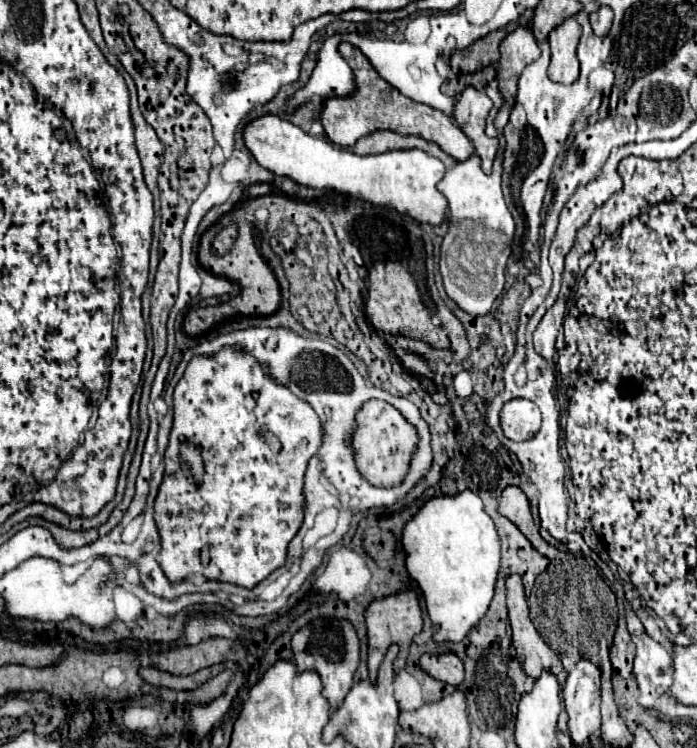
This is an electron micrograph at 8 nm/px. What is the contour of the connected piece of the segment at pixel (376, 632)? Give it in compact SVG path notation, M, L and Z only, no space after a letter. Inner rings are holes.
M403 591L391 597L385 597L381 601L373 601L365 613L365 621L367 621L367 637L369 637L369 681L375 683L377 677L377 669L387 653L387 649L397 643L399 645L399 654L395 659L395 673L399 673L405 667L407 661L407 653L409 653L409 645L411 639L421 631L423 625L423 617L421 617L421 609L419 609L419 601L415 591Z

